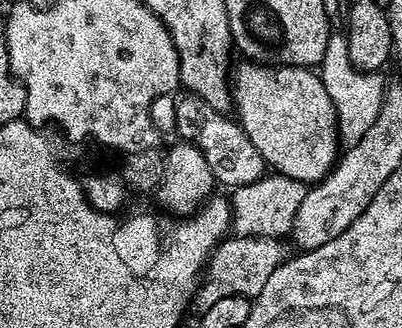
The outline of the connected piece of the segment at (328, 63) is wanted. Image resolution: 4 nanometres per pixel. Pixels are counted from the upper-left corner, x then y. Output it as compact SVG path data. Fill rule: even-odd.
M329 36L326 43L326 55L320 60L318 72L326 87L326 95L336 108L336 124L338 132L345 142L355 143L366 135L370 127L374 127L374 119L378 119L378 111L382 107L382 95L386 84L380 73L363 73L350 63L347 36Z

